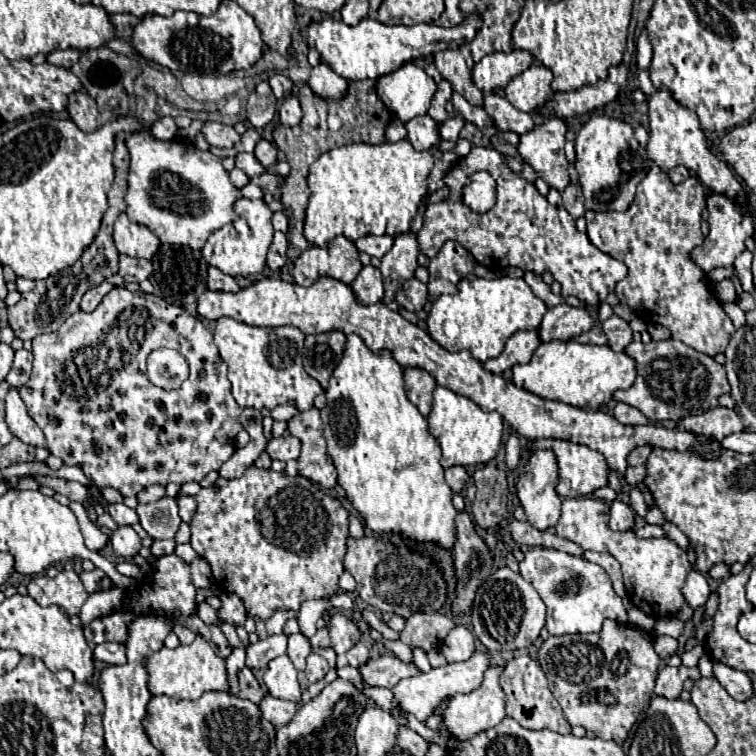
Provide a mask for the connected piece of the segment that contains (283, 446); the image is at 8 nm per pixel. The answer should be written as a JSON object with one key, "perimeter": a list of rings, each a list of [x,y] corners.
{"perimeter":[[[280,436],[274,438],[266,444],[266,452],[276,460],[292,460],[300,456],[300,440],[296,440],[296,436]]]}

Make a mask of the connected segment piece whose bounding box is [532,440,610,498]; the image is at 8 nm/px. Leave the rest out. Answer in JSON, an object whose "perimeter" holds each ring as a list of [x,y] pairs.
{"perimeter":[[[536,440],[532,446],[554,450],[560,470],[560,482],[556,490],[562,498],[590,496],[594,490],[608,486],[610,466],[600,452],[568,440]]]}

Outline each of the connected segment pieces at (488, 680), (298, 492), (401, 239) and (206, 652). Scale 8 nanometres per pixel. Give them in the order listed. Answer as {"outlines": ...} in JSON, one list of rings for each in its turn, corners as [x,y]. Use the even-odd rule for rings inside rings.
{"outlines":[[[[492,666],[486,670],[482,686],[476,688],[470,694],[456,694],[450,698],[448,708],[444,710],[444,724],[448,728],[448,732],[458,738],[458,740],[470,740],[472,736],[486,732],[488,728],[494,728],[500,720],[504,720],[506,712],[504,712],[504,692],[498,684],[498,676],[500,676],[502,668],[500,666]]],[[[248,468],[242,478],[218,478],[210,488],[202,488],[196,496],[198,510],[190,522],[190,544],[198,556],[206,558],[214,584],[242,598],[250,616],[268,620],[276,608],[298,610],[308,598],[330,598],[340,592],[338,580],[344,572],[342,558],[346,554],[348,512],[340,500],[324,494],[320,486],[304,476],[288,476],[286,472]]],[[[416,232],[400,234],[394,238],[394,246],[382,258],[382,266],[380,266],[388,292],[396,292],[398,288],[392,284],[392,274],[398,274],[398,280],[408,280],[408,276],[412,276],[412,272],[418,268],[416,262],[418,254],[420,254],[420,246],[416,240]]],[[[196,636],[190,646],[178,646],[174,650],[160,648],[144,662],[148,672],[148,688],[152,694],[166,694],[180,700],[198,700],[208,690],[228,690],[228,676],[224,660],[218,658],[204,636]]]]}

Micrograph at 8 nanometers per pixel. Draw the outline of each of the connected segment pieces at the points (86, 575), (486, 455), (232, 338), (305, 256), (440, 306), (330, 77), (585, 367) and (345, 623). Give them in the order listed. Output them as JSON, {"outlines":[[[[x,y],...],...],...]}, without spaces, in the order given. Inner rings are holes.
{"outlines":[[[[94,568],[92,572],[82,572],[82,574],[80,574],[80,580],[82,580],[86,592],[92,594],[92,592],[96,592],[96,584],[98,584],[98,580],[102,580],[104,576],[106,576],[106,574],[104,574],[100,568]]],[[[436,386],[428,424],[430,432],[438,438],[442,446],[440,464],[444,468],[450,468],[450,466],[476,466],[492,460],[500,448],[504,420],[498,412],[484,412],[470,398],[460,396],[444,386]]],[[[222,316],[216,320],[214,344],[222,360],[228,366],[228,380],[232,384],[232,394],[238,406],[246,408],[276,408],[284,402],[294,402],[302,412],[312,408],[312,400],[324,390],[316,380],[312,380],[302,366],[302,356],[298,346],[304,344],[304,334],[292,326],[280,328],[258,328],[244,324],[240,320]]],[[[346,236],[332,238],[324,248],[306,248],[292,264],[292,276],[298,286],[310,286],[320,276],[332,276],[344,284],[350,284],[362,270],[358,250]]],[[[472,278],[460,280],[456,294],[442,294],[434,300],[428,314],[426,326],[428,334],[448,352],[470,350],[478,362],[500,356],[506,340],[526,328],[538,328],[542,316],[546,314],[546,304],[530,290],[522,278]]],[[[318,64],[312,68],[312,74],[306,82],[312,92],[324,100],[334,100],[334,98],[342,98],[346,94],[346,80],[342,76],[338,76],[330,66],[326,64]]],[[[574,340],[542,342],[528,364],[512,368],[512,382],[518,388],[524,388],[546,400],[558,400],[570,406],[592,410],[608,402],[618,388],[630,388],[634,380],[636,362],[626,352],[616,354],[610,346],[592,346]]],[[[336,612],[334,616],[330,616],[328,630],[330,630],[330,638],[332,638],[332,648],[336,654],[350,650],[360,640],[360,630],[358,630],[356,622],[350,616],[346,616],[344,612]]]]}

